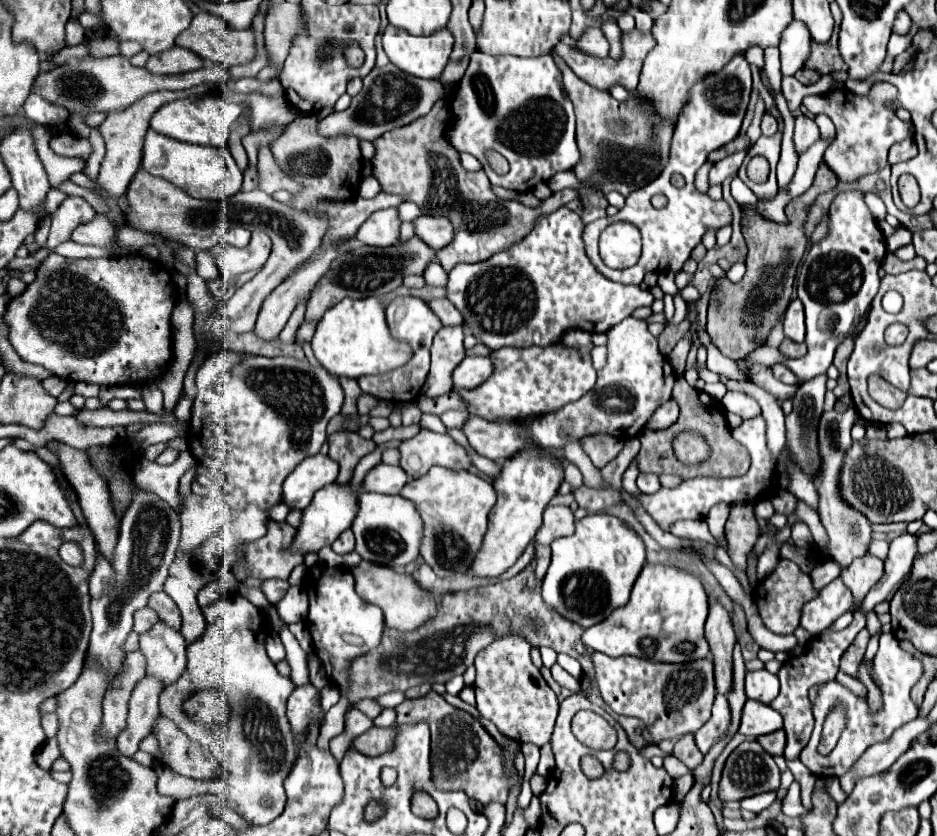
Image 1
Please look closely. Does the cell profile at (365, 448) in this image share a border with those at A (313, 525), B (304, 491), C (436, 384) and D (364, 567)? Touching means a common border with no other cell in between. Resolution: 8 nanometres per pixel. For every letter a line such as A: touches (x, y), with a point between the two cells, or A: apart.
A: touches (341, 485)
B: touches (338, 466)
C: apart
D: apart

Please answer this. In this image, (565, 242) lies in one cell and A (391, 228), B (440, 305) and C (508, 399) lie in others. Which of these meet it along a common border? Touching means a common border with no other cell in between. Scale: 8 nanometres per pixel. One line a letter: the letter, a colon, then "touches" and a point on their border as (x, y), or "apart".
A: apart
B: touches (456, 309)
C: touches (525, 347)

